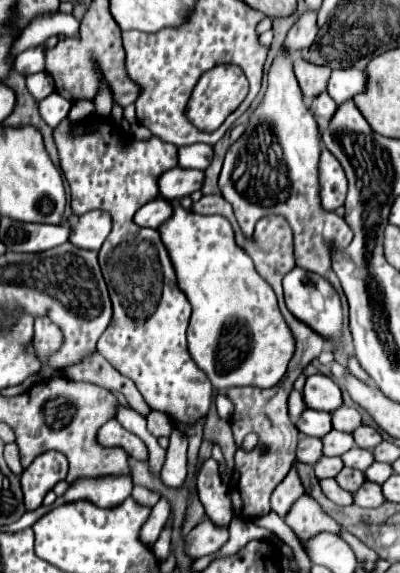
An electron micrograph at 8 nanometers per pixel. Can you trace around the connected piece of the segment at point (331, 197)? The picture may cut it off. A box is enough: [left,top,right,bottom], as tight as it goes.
[321,149,347,211]

